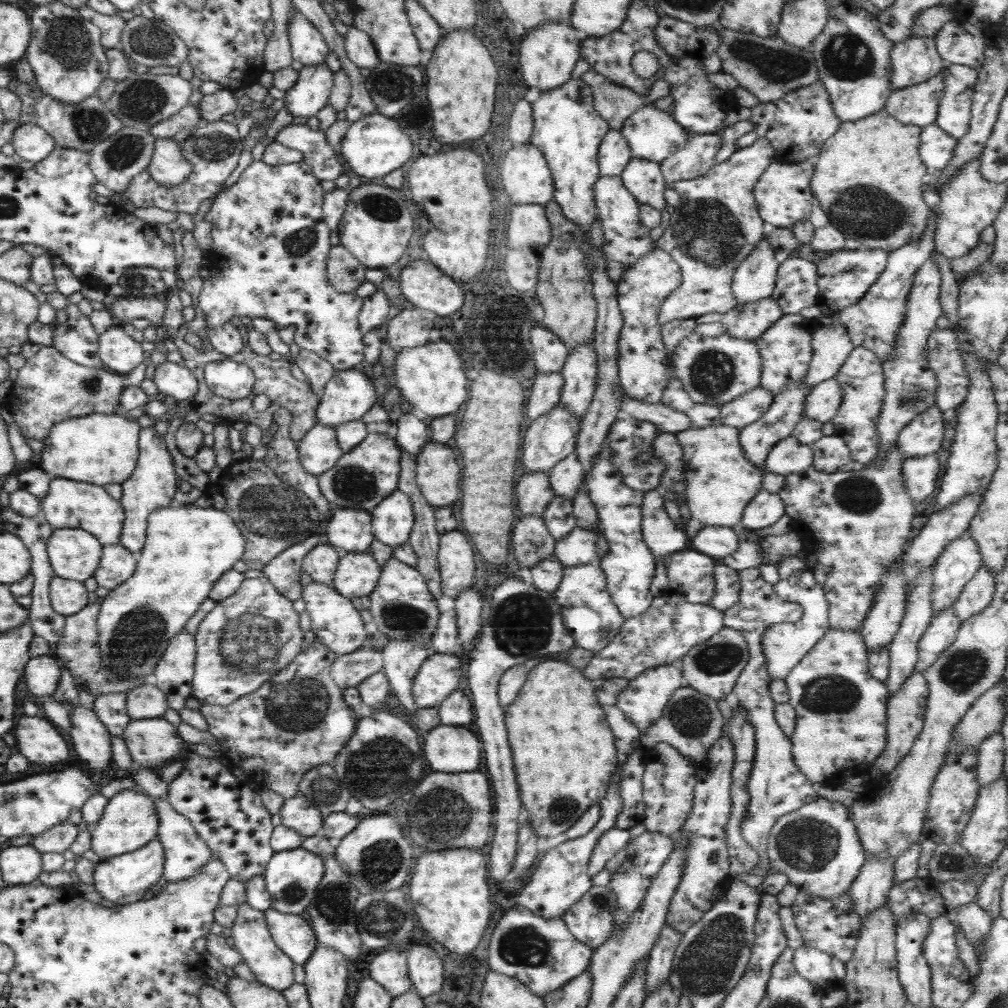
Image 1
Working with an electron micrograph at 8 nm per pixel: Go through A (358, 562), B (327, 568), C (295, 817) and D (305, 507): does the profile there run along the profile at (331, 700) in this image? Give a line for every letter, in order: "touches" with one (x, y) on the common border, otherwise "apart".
A: apart
B: apart
C: touches (291, 796)
D: apart

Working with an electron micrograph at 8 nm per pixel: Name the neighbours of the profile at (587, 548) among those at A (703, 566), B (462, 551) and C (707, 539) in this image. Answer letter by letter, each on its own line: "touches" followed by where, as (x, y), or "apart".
A: apart
B: apart
C: apart

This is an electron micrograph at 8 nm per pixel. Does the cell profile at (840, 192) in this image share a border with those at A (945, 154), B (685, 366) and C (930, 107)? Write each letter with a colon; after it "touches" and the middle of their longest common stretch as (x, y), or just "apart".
A: touches (917, 149)
B: apart
C: touches (898, 121)

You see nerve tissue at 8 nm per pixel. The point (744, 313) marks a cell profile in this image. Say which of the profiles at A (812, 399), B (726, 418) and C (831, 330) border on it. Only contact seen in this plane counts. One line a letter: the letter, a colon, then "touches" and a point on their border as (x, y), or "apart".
A: apart
B: apart
C: apart

